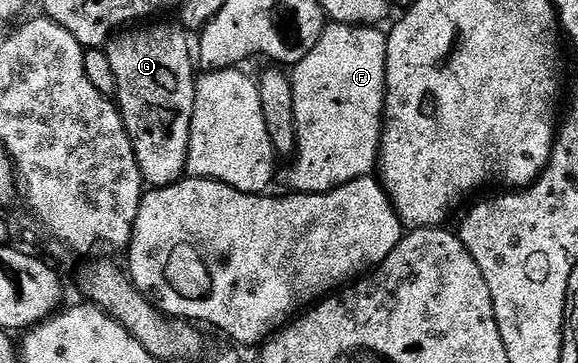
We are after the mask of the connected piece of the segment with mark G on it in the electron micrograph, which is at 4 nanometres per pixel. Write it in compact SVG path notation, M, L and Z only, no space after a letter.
M150 26L147 30L130 28L109 39L105 47L106 62L118 89L116 105L121 114L132 148L136 152L142 181L147 187L170 186L183 177L186 156L190 147L190 117L194 114L194 88L196 73L190 67L192 50L186 47L186 38L174 26Z

